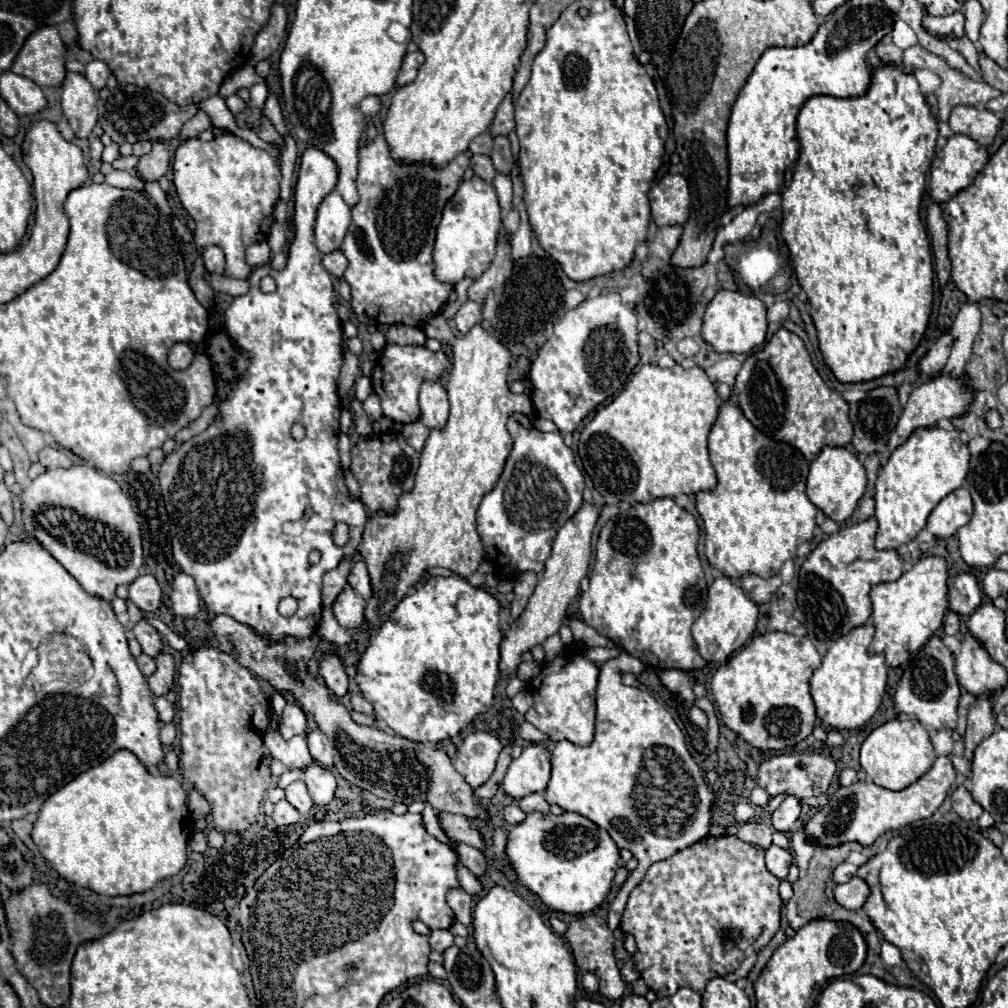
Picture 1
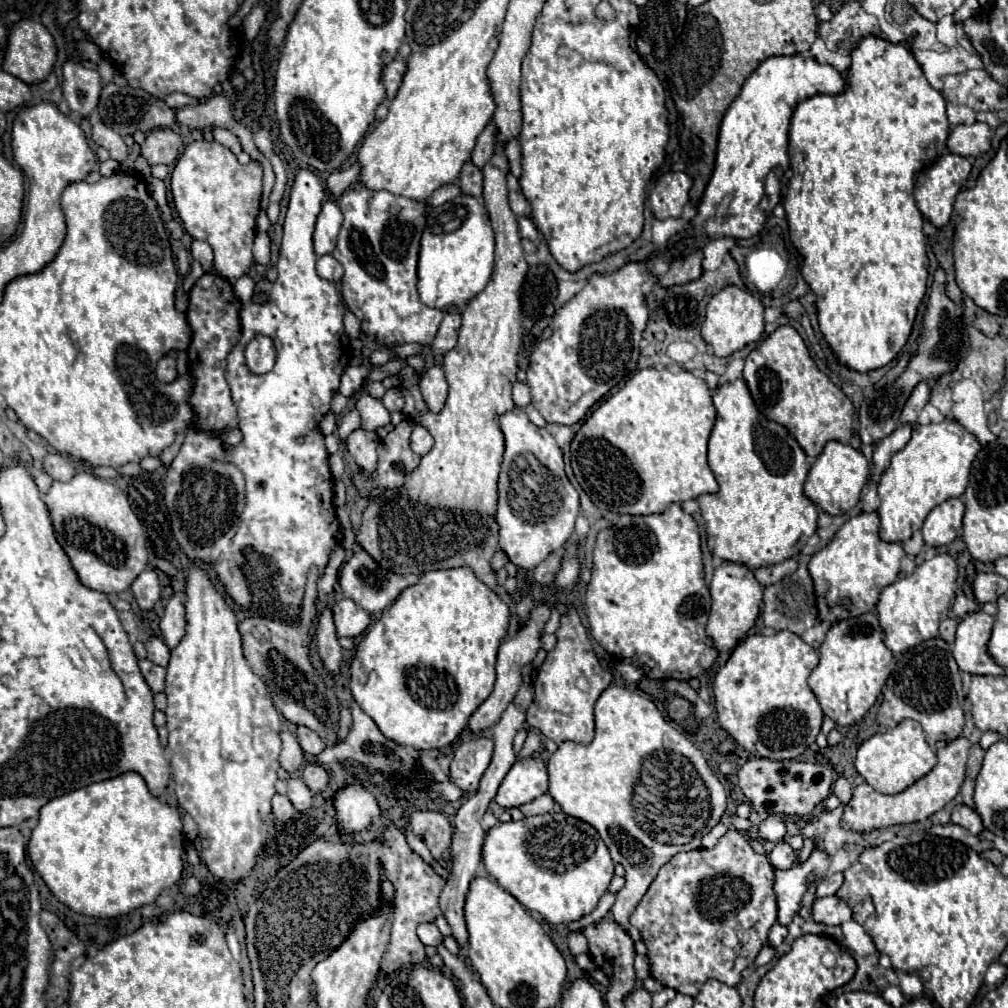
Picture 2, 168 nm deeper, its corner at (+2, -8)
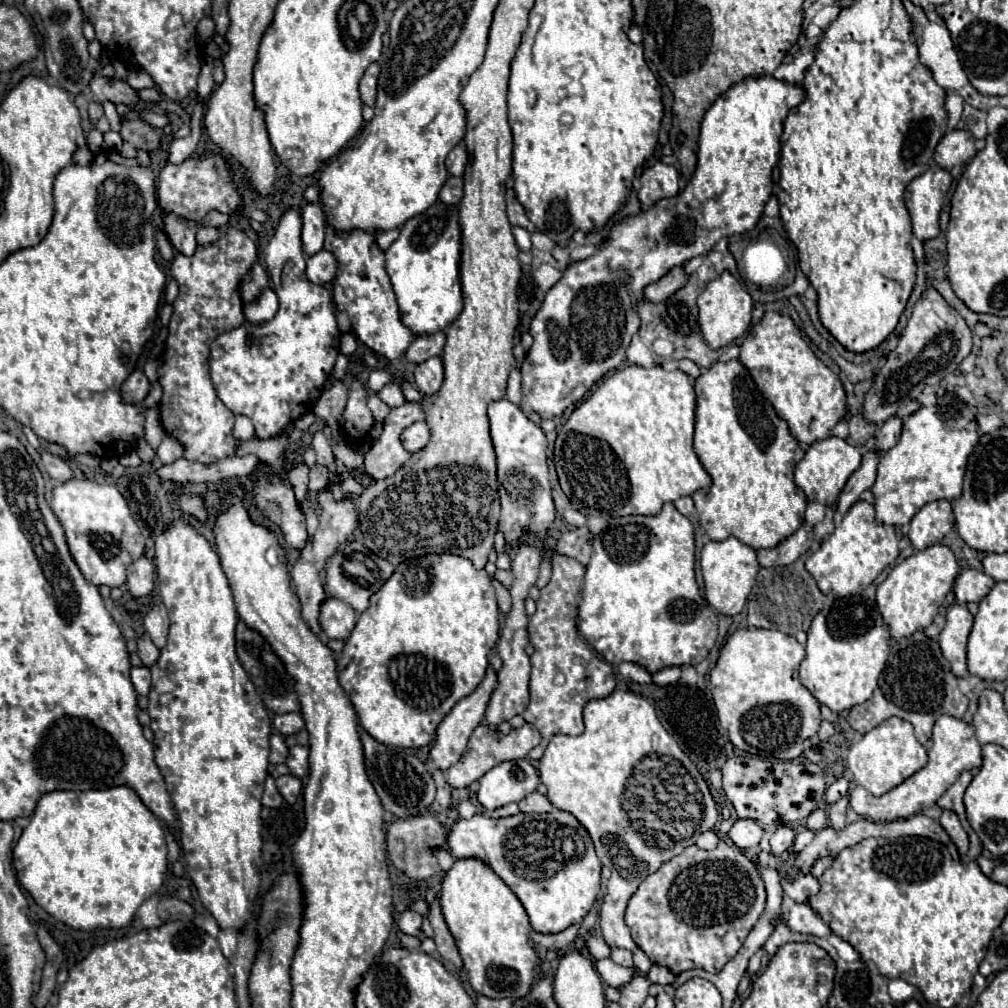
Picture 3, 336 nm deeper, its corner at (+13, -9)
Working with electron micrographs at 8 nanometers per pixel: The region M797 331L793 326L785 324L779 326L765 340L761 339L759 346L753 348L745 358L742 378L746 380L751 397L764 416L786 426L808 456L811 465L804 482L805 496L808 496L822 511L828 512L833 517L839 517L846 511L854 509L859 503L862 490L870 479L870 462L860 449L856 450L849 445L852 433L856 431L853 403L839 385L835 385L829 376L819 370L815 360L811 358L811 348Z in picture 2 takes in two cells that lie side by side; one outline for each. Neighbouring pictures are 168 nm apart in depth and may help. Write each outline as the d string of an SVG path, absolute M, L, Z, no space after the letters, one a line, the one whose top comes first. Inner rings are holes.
M785 324L779 326L765 340L761 339L759 346L753 348L745 358L742 378L746 380L751 397L764 416L786 426L812 464L827 442L835 440L841 444L850 444L852 433L856 431L856 414L853 403L842 388L835 385L829 376L819 370L815 360L811 358L811 348L797 331L793 326Z
M831 440L825 444L823 451L810 465L807 479L804 482L804 494L822 511L833 517L839 517L855 508L859 503L864 486L870 479L870 462L863 456L861 450L856 450L848 444Z

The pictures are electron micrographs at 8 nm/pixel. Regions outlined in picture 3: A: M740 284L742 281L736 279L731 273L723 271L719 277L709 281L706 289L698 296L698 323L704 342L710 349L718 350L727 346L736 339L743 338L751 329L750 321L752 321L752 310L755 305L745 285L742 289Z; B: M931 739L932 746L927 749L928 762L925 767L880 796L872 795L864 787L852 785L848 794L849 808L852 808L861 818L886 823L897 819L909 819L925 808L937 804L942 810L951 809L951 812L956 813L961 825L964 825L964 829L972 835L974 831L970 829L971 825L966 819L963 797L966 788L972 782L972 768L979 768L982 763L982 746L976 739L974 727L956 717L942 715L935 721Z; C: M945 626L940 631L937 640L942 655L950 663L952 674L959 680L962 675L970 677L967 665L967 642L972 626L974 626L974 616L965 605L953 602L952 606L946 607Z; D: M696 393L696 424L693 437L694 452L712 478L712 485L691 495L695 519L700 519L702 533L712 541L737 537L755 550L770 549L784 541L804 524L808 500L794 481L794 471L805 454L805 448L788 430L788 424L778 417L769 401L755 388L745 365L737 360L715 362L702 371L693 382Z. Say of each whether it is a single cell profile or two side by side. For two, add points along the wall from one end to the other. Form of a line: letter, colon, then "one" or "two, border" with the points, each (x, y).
A: one
B: two, border (970, 770), (965, 769), (937, 799), (937, 803)
C: one
D: one

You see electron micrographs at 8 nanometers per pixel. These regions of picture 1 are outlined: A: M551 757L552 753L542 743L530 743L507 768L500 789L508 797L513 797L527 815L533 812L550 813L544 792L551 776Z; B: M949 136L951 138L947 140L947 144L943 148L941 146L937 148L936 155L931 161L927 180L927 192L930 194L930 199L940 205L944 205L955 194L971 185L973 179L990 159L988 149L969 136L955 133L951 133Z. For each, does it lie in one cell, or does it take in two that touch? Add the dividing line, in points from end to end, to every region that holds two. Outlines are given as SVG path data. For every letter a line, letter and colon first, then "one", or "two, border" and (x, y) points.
A: two, border (543, 793), (539, 791), (528, 793), (516, 801)
B: one

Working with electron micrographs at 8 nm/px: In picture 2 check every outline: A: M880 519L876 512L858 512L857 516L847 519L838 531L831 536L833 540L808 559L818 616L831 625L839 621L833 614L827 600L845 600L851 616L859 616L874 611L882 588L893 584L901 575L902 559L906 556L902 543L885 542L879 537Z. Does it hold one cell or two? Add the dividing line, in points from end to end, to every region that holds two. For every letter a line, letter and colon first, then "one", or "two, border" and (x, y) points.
A: one

